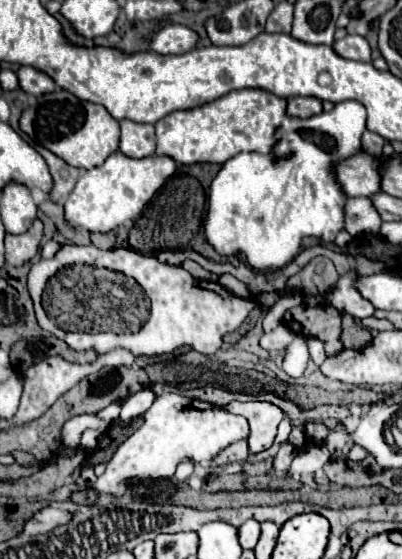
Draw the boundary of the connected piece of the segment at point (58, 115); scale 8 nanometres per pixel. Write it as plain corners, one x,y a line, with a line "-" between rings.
55,90
51,94
45,94
41,98
39,108
27,108
21,114
19,124
21,124
21,130
31,140
39,142
47,150
63,158
67,164
75,168
83,168
83,170
101,166
119,148
119,122
101,104
79,100
77,96
65,90

